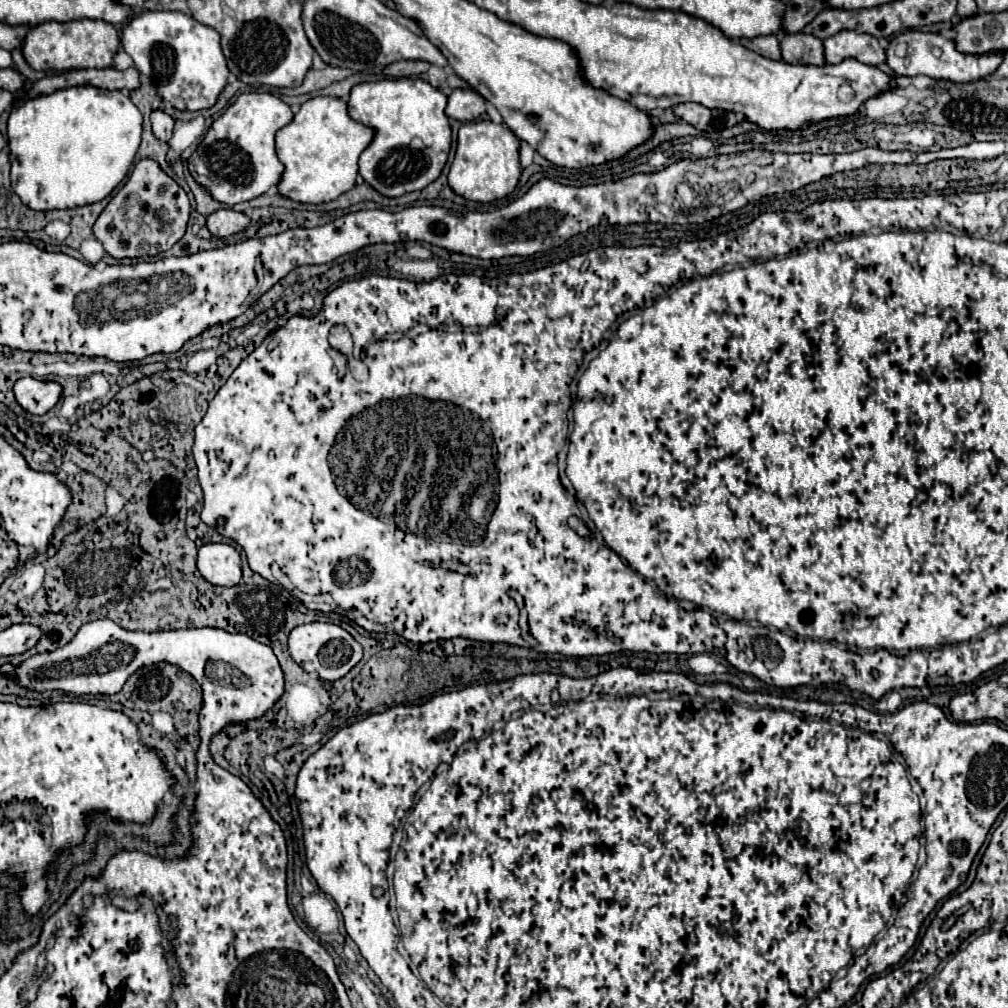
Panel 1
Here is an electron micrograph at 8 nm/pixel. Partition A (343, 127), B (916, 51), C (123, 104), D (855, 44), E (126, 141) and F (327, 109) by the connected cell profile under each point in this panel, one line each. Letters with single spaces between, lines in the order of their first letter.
A F
B
C E
D

